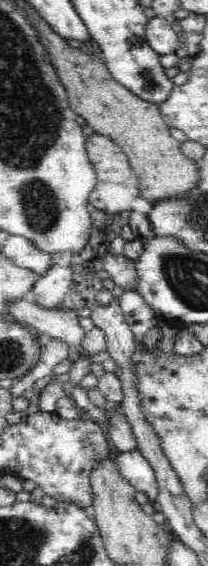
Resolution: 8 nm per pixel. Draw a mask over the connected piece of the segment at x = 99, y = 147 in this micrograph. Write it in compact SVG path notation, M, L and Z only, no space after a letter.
M96 133L85 137L85 145L96 178L94 190L89 196L89 204L110 214L131 210L140 191L138 177L135 176L126 154L114 144L114 141L110 140L110 137L102 137Z

